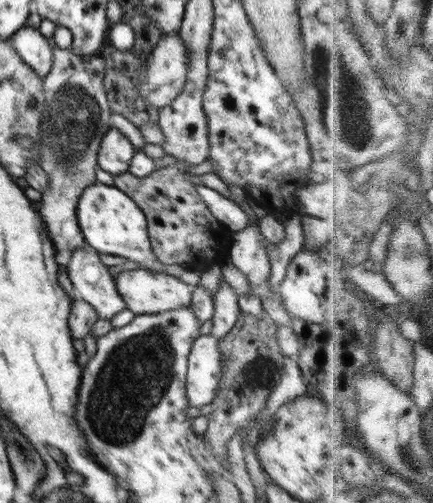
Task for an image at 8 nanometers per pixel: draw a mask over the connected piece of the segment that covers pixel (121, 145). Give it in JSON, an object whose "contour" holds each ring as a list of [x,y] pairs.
{"contour":[[[111,126],[109,131],[105,132],[99,146],[99,168],[114,176],[128,172],[129,165],[137,151],[118,129]]]}

